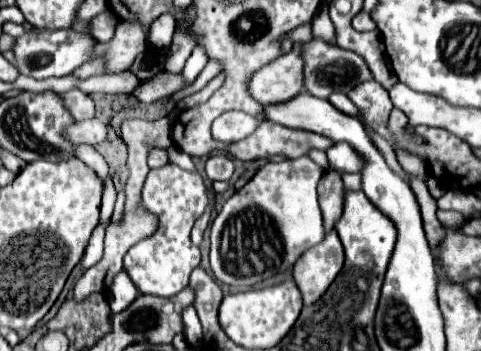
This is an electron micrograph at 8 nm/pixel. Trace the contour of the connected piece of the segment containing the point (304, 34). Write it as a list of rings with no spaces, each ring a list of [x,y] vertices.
[[[308,21],[308,23],[282,35],[280,41],[282,42],[285,38],[290,39],[293,43],[305,43],[310,41],[312,39],[311,22]]]

